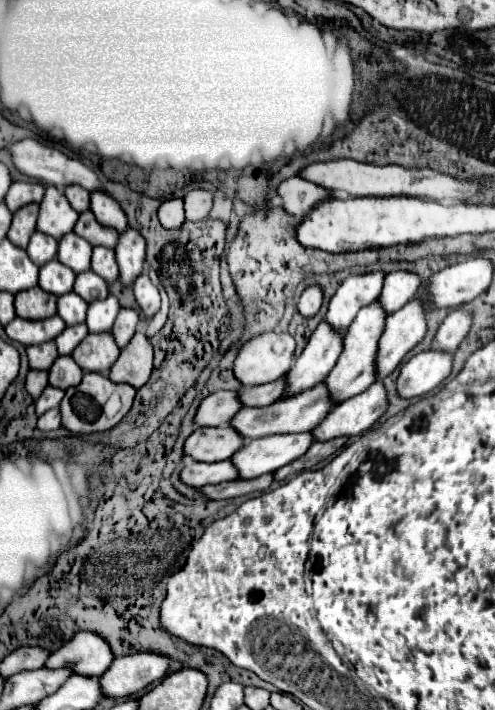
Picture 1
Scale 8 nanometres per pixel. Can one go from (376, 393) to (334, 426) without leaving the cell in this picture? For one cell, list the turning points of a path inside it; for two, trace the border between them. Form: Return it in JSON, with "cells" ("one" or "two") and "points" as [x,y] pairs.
{"cells":"one","points":[[357,411]]}

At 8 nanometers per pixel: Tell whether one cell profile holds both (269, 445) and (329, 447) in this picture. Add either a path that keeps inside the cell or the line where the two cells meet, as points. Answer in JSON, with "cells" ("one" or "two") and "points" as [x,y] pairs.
{"cells":"two","points":[[273,473],[306,454],[315,441]]}

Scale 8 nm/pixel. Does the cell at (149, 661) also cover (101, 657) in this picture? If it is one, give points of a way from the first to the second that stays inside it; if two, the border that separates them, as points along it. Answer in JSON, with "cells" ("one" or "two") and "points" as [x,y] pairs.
{"cells":"two","points":[[100,677],[110,667],[110,664],[112,664],[112,662],[115,660],[115,657]]}

